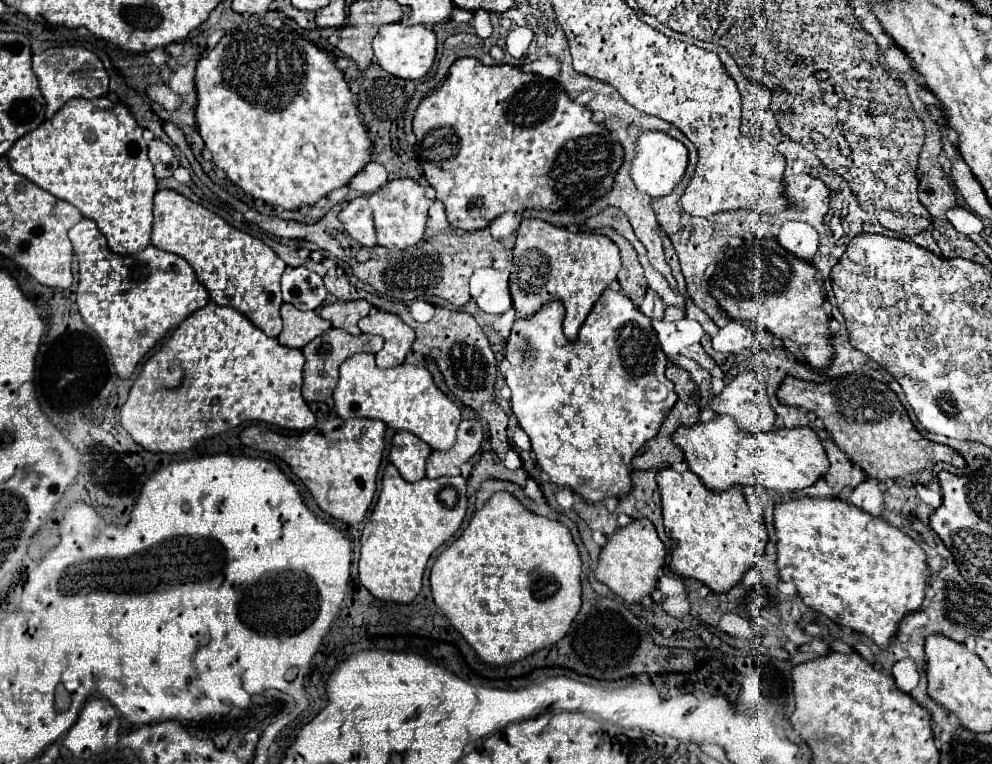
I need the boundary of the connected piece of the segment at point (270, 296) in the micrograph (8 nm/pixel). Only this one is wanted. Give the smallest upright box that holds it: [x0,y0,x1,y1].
[152,189,287,337]

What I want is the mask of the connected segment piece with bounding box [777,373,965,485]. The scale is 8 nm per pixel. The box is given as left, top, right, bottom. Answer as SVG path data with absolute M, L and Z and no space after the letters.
M851 373L821 385L787 377L781 383L777 397L783 405L813 411L831 433L835 445L845 451L849 461L877 481L893 479L907 481L911 485L929 485L935 463L945 461L955 467L965 467L963 457L955 449L923 439L897 395L885 383L871 377Z

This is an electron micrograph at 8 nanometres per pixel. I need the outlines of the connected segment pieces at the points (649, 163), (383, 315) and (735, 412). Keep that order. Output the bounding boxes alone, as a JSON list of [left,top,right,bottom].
[[631,131,689,199],[359,311,415,367],[711,371,775,433]]

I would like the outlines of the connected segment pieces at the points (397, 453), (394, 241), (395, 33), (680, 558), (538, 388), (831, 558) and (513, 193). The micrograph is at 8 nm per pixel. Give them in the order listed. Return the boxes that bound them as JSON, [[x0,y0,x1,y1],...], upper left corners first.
[[389,431,431,481],[369,179,431,249],[373,23,437,79],[657,467,769,593],[505,289,677,503],[775,497,927,649],[413,57,623,231]]

